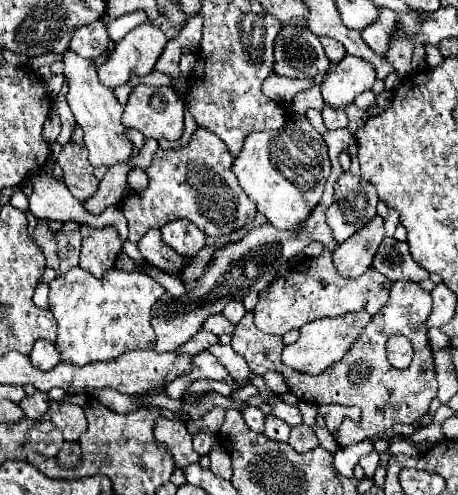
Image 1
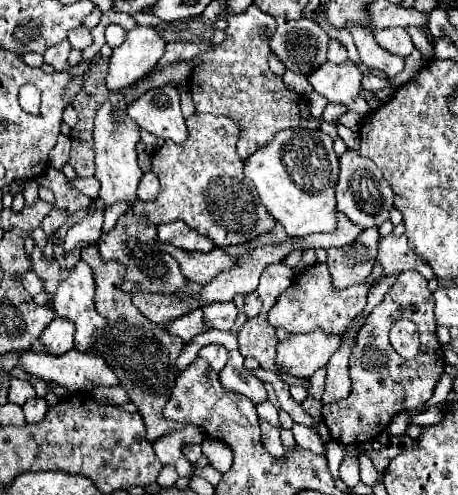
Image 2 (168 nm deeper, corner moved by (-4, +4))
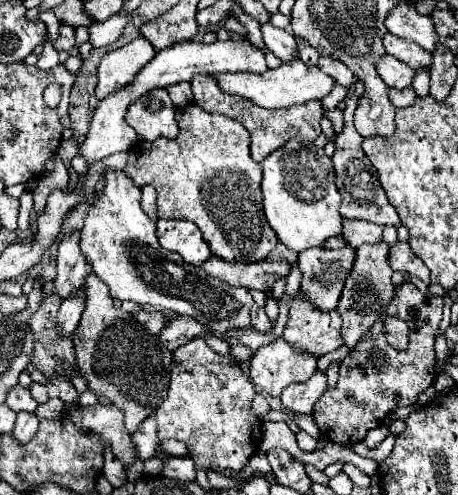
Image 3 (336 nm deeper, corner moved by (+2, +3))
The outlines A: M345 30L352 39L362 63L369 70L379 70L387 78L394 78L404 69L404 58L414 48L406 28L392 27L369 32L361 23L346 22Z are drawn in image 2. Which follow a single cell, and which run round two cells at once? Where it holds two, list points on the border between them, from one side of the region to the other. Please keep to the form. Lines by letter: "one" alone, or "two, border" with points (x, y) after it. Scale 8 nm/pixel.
A: two, border (372, 31), (373, 38), (385, 50), (403, 58)

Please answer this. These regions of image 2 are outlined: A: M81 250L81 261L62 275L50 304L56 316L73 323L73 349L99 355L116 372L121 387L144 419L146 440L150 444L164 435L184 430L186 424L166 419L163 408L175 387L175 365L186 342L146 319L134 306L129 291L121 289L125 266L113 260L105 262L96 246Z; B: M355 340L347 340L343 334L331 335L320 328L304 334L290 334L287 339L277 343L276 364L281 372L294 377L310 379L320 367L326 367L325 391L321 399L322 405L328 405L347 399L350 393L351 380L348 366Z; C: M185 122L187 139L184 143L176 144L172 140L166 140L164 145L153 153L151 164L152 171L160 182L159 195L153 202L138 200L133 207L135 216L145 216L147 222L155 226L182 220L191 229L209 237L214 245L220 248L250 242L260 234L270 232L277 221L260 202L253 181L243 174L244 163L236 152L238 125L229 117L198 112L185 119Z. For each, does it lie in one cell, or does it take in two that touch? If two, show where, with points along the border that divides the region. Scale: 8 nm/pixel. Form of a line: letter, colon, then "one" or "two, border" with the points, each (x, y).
A: two, border (81, 260), (92, 271), (95, 308), (106, 320), (106, 326), (93, 343), (93, 351)
B: two, border (343, 336), (340, 339), (339, 348), (327, 360), (325, 366)
C: one

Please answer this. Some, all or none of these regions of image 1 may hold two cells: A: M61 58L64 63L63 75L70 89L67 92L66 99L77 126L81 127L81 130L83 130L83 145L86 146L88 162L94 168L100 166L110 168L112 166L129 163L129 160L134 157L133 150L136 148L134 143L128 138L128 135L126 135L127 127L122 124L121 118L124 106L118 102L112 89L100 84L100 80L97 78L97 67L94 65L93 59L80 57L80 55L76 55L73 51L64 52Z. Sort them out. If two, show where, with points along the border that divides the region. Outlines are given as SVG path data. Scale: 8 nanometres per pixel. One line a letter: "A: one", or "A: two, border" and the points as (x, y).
A: one

